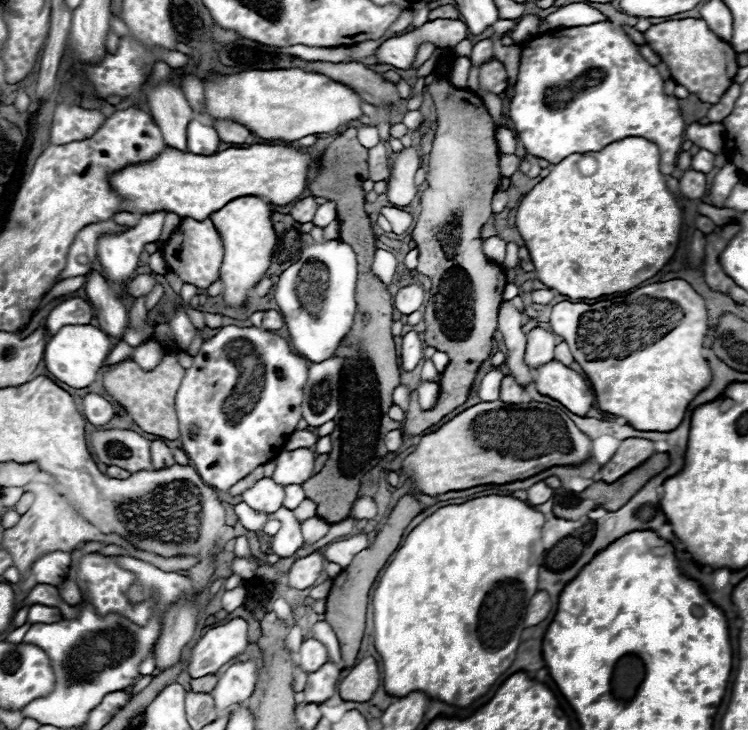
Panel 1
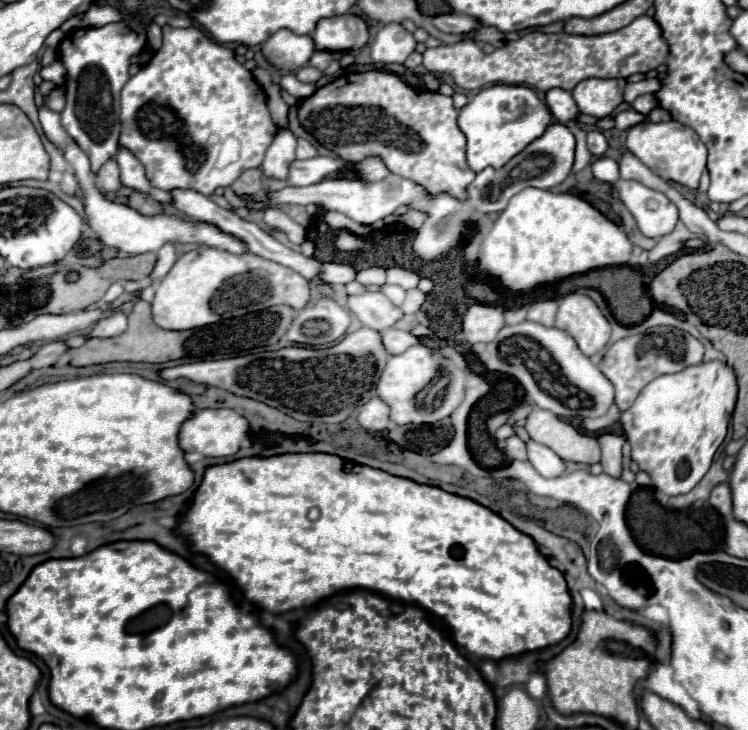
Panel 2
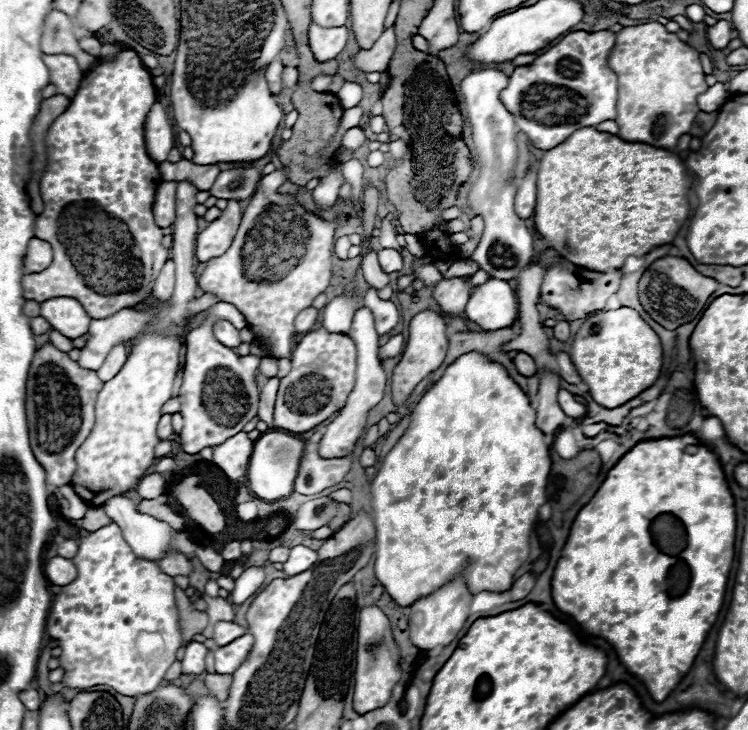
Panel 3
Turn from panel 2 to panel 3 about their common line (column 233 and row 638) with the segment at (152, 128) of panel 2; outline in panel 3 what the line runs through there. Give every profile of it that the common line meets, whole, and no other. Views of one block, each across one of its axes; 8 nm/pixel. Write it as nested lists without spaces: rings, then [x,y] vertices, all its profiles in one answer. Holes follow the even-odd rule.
[[[114,522],[82,538],[72,562],[78,568],[78,576],[54,596],[46,622],[46,634],[52,640],[58,640],[62,650],[60,668],[64,670],[64,688],[90,690],[92,686],[106,684],[124,696],[140,696],[156,690],[162,684],[166,670],[176,660],[176,650],[182,644],[172,576],[164,574],[156,562],[136,556]]]

